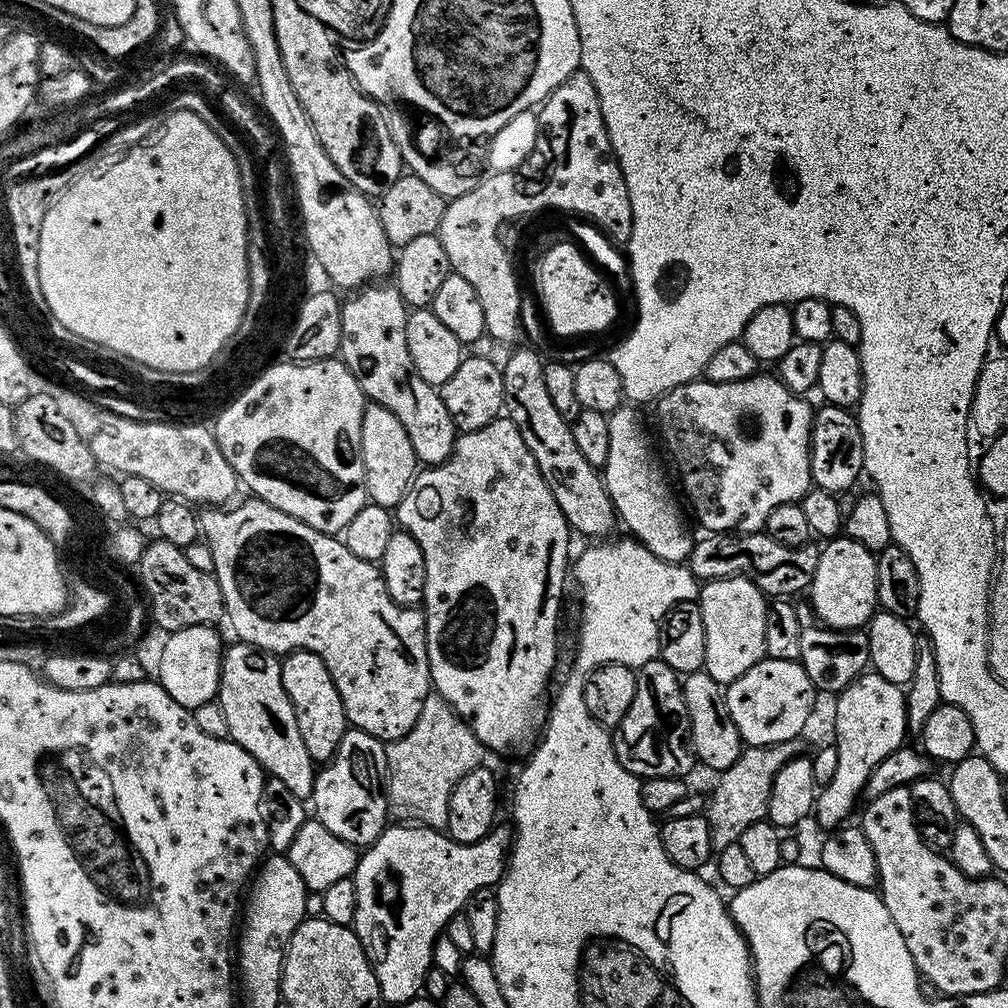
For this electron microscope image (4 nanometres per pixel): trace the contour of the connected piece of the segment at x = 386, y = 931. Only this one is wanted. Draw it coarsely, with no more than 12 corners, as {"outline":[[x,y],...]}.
{"outline":[[396,822],[356,861],[354,931],[385,1005],[417,999],[450,918],[504,877],[473,844]]}

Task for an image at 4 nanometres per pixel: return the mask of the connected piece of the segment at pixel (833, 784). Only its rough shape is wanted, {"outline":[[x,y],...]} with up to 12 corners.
{"outline":[[868,670],[835,697],[838,770],[822,829],[847,821],[874,766],[905,743],[905,689]]}

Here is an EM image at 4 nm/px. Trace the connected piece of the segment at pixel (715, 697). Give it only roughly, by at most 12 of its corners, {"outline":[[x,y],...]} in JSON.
{"outline":[[706,671],[683,677],[692,750],[716,774],[742,741],[725,689]]}

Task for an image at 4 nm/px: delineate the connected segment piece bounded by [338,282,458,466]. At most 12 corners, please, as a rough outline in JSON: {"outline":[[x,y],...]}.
{"outline":[[376,282],[343,301],[339,359],[410,434],[421,465],[458,429],[412,369],[409,309]]}

